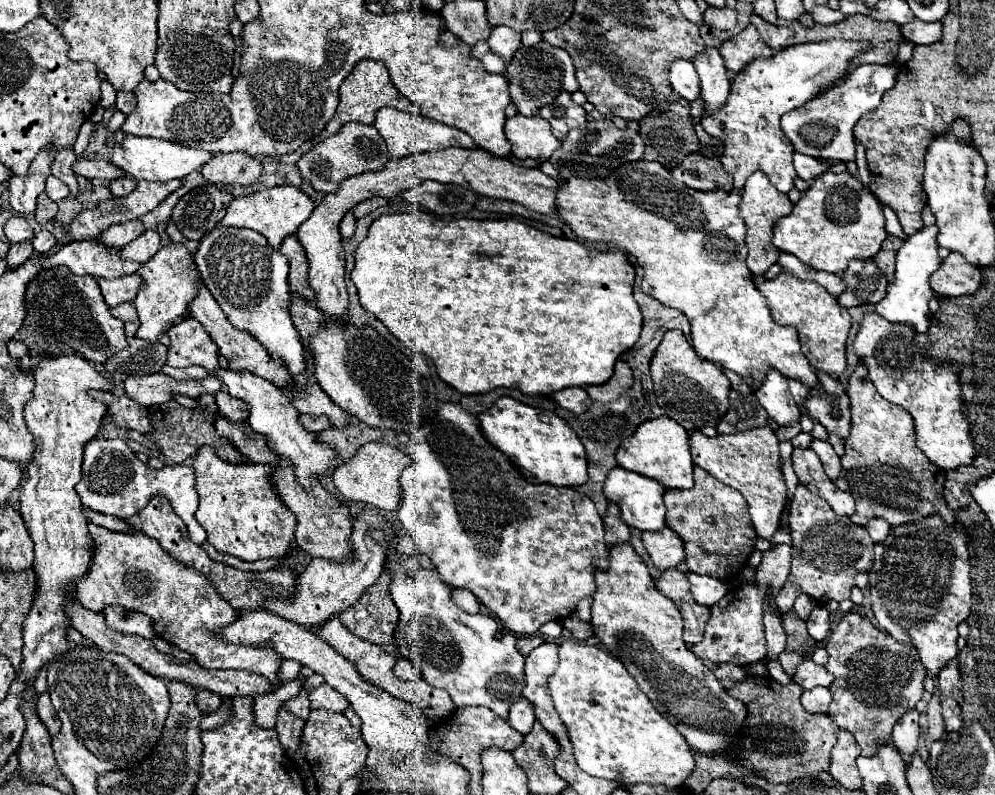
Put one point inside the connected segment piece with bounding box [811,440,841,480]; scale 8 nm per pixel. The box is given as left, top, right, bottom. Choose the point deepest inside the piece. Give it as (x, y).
(822, 448)

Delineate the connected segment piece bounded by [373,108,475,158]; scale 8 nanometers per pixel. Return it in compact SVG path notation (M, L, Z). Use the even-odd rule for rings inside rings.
M381 108L375 116L373 126L379 130L381 138L387 144L387 150L393 158L403 158L409 154L419 154L419 152L431 152L431 150L445 150L451 146L461 146L461 148L475 148L475 142L471 142L471 138L451 126L443 126L439 122L433 122L429 118L417 116L417 114L403 114L403 112L395 112L391 108Z

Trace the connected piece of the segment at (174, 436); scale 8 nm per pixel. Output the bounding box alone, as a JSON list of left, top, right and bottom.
[147,394,243,464]

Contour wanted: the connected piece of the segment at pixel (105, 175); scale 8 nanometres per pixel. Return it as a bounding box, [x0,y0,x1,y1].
[71,158,125,182]

